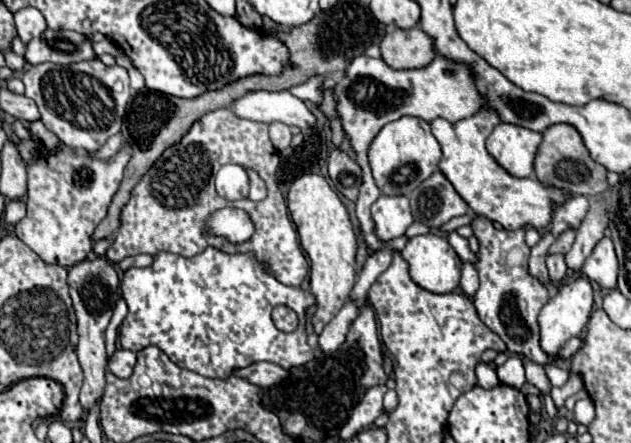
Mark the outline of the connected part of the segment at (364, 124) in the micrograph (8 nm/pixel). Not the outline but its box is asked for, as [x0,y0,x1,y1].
[333,56,483,250]

